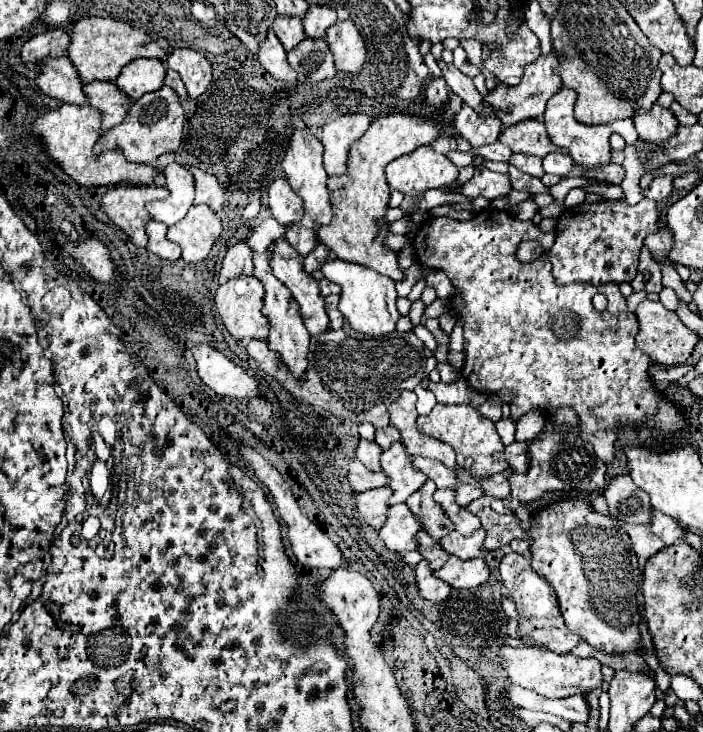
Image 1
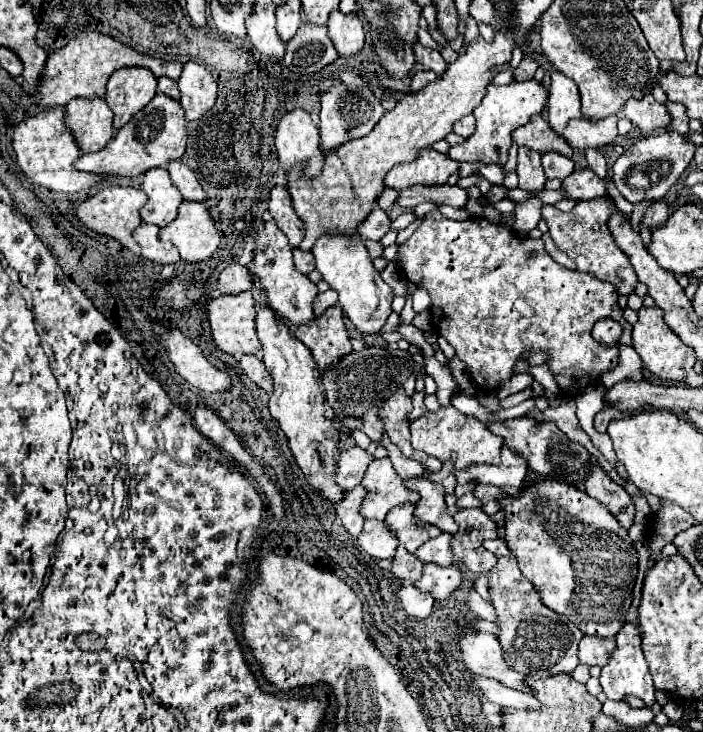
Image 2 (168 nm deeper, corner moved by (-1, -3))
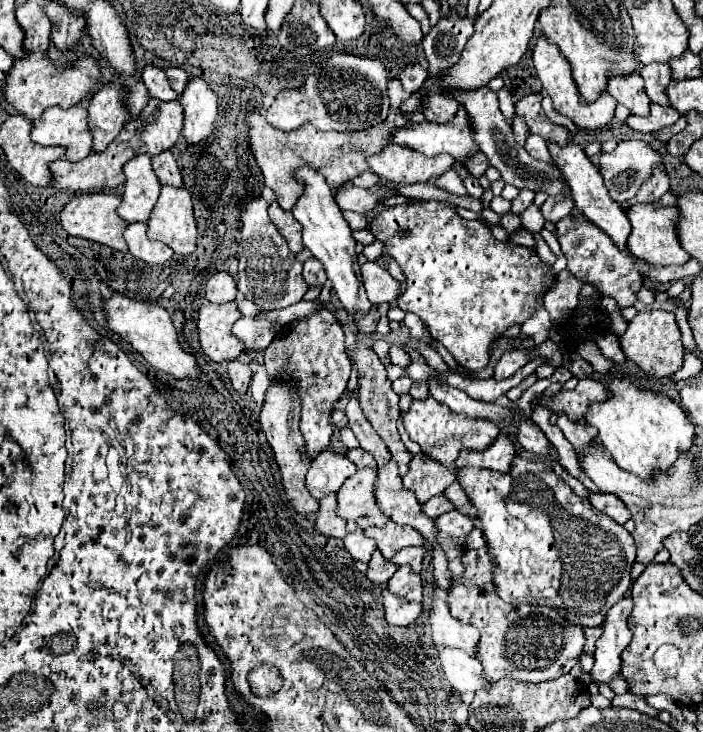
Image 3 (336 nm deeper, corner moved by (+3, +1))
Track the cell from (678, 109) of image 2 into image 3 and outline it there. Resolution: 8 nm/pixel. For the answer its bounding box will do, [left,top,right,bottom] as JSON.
[627,104,679,132]

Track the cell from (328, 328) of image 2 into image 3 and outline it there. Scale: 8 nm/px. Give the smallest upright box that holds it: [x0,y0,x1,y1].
[265,308,351,456]

